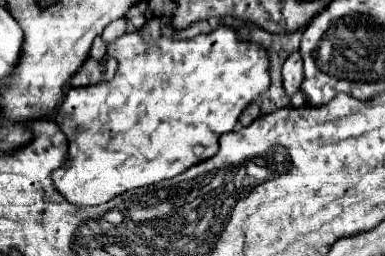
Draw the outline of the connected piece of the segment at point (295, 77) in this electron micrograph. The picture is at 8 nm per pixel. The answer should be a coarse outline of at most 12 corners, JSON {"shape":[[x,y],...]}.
{"shape":[[294,51],[282,67],[284,89],[292,97],[300,89],[302,57]]}

